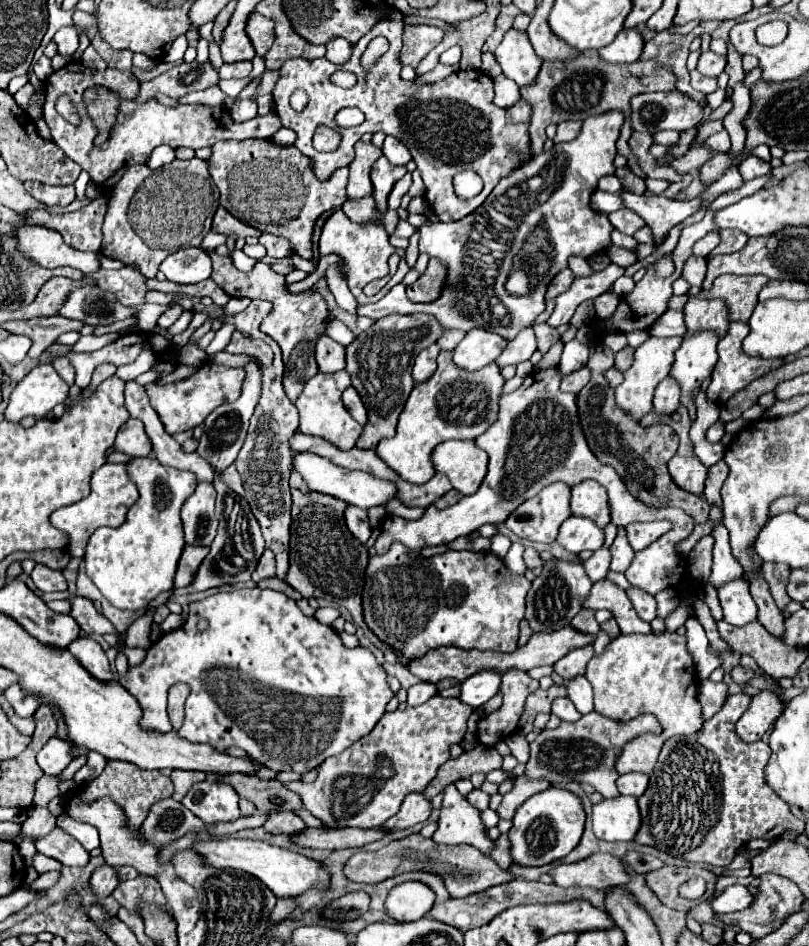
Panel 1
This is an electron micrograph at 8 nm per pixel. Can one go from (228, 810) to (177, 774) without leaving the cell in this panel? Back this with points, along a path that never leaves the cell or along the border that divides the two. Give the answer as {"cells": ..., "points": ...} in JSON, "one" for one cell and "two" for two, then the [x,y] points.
{"cells":"two","points":[[182,802],[182,799],[186,796],[186,793],[188,793],[188,791],[196,783],[205,781],[209,778]]}

